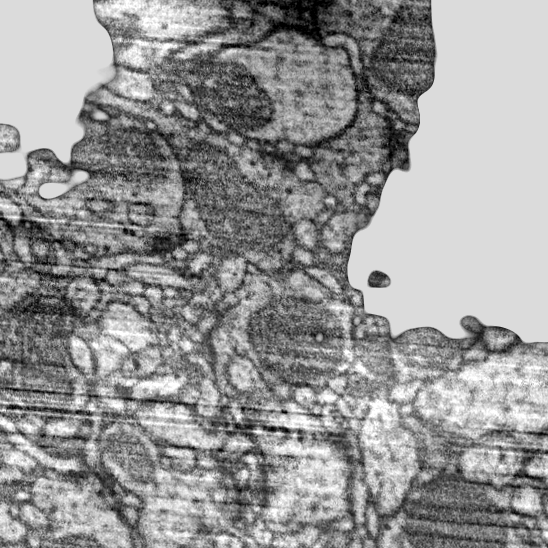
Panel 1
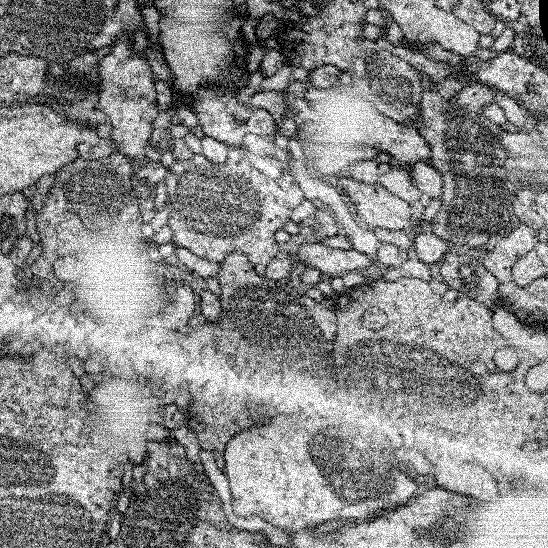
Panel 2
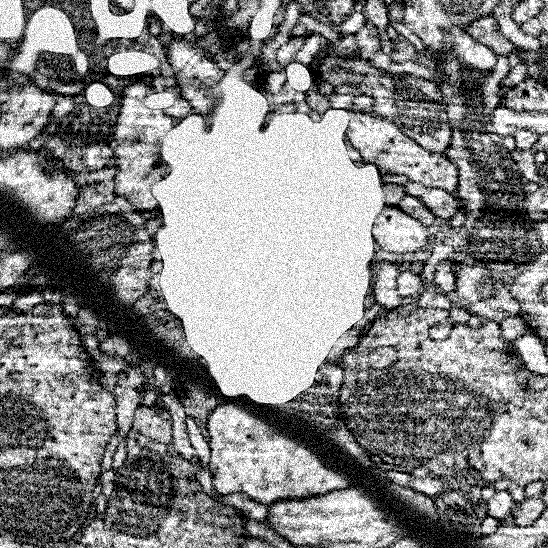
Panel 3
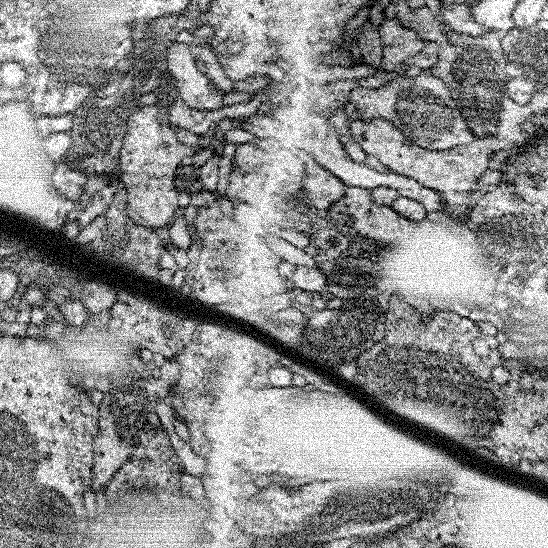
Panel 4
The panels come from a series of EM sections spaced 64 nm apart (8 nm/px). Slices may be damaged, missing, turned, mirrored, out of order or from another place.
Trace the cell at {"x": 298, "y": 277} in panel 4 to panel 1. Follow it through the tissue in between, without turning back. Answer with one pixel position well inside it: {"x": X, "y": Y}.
{"x": 166, "y": 275}

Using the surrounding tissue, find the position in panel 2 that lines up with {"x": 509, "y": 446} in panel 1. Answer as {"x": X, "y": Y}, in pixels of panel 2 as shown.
{"x": 5, "y": 93}

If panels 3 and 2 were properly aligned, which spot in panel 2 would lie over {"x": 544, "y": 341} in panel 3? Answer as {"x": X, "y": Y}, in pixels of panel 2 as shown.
{"x": 520, "y": 319}

